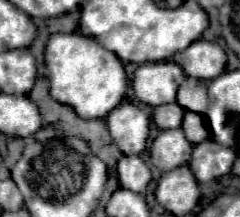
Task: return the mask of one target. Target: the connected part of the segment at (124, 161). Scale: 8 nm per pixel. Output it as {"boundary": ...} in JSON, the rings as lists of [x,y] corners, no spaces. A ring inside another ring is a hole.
{"boundary":[[[122,156],[118,160],[118,178],[120,186],[132,192],[144,192],[152,180],[152,172],[140,156]]]}

